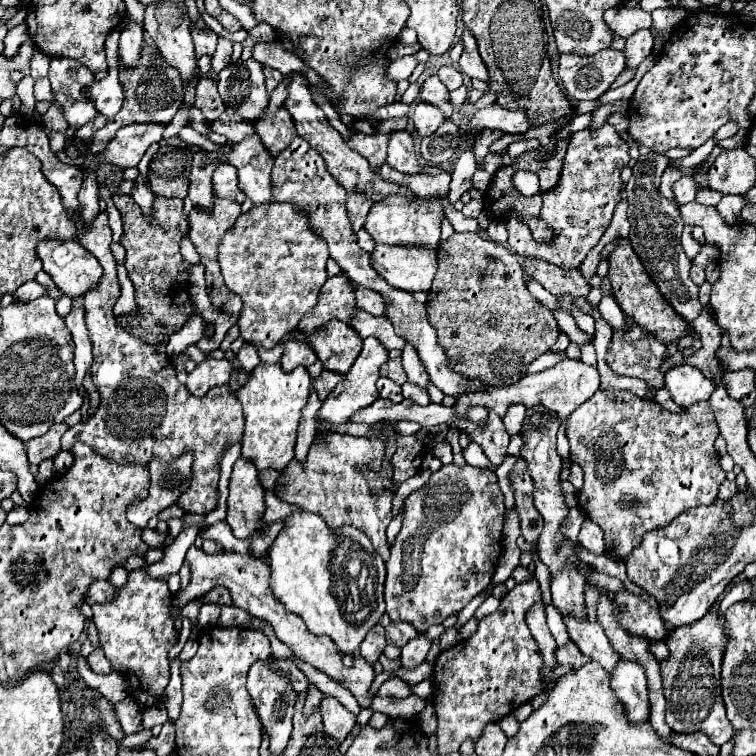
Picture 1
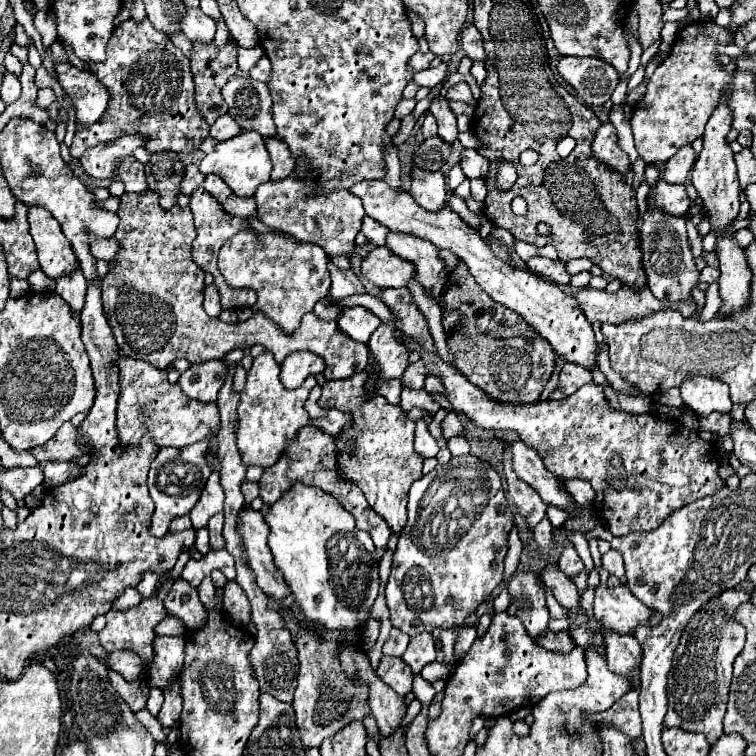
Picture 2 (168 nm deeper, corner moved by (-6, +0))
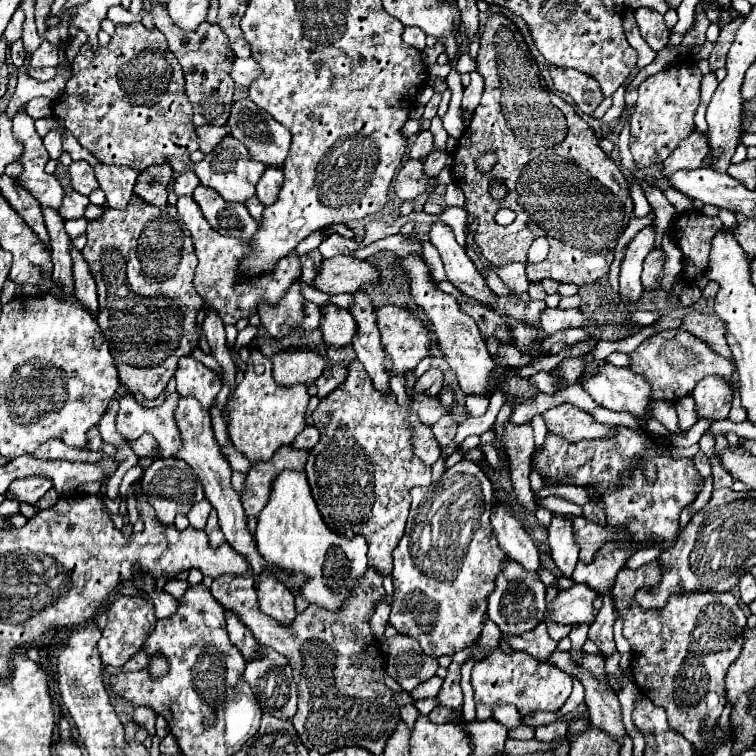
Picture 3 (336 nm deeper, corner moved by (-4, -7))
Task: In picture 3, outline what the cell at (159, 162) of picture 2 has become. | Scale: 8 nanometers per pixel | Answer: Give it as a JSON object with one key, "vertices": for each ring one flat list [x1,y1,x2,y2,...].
{"vertices":[[169,164,149,166,139,174,133,192,141,196,143,200,147,200,149,204,157,208,165,208,167,206,167,184,171,182,171,178,173,178,173,170,169,168]]}

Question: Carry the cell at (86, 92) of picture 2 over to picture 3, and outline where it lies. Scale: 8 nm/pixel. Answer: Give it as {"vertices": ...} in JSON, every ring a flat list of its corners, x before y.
{"vertices":[[29,68,29,76,33,76,39,82,47,82,47,80,55,78,55,74,57,74,57,68,39,68,39,70]]}

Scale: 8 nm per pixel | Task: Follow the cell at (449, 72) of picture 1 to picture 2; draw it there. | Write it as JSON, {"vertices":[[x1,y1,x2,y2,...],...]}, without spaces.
{"vertices":[[457,83,457,85,453,85,453,87,449,89,449,93,447,93,447,99,463,101,463,103,467,103,467,105,475,105,475,99,473,99,471,89,469,89,467,83]]}

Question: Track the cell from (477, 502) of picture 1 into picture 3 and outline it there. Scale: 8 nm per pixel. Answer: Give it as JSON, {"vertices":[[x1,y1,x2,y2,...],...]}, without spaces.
{"vertices":[[461,460,453,468,447,468,439,482,433,482,425,488,411,490,411,512,405,528,405,536,399,546,393,550,393,602,389,624,403,636,415,638,423,652,429,656,453,656,457,650,471,644,483,624,485,604,489,592,493,592,493,580,497,572,509,560,507,554,499,548,497,538,491,528,491,514,497,506,495,490,487,474,471,460]]}

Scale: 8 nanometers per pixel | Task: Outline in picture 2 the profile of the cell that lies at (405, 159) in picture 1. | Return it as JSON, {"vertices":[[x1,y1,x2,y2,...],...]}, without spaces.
{"vertices":[[419,169,411,177,411,195,427,211,441,211,445,207,445,177,440,170,428,172]]}

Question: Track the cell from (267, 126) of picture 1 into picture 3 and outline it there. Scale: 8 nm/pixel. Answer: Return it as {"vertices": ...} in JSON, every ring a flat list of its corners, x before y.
{"vertices":[[267,166,265,174,261,176,261,180,257,184,257,198,265,206,271,206,277,200,281,184,283,184,283,168,281,166,277,166,277,168]]}

